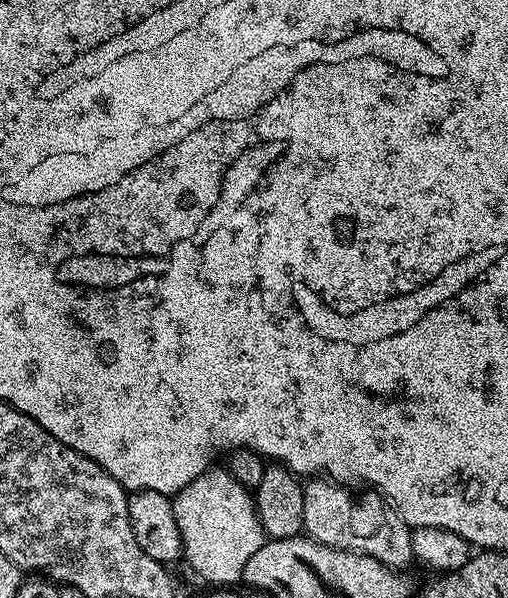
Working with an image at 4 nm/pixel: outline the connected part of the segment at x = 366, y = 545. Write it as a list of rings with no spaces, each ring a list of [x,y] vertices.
[[[310,479],[305,482],[304,491],[303,530],[305,536],[314,541],[324,543],[333,549],[347,549],[350,553],[363,553],[365,557],[376,559],[381,565],[386,565],[395,571],[405,570],[409,561],[415,560],[412,551],[411,528],[394,512],[388,519],[380,519],[376,529],[364,537],[352,537],[348,529],[348,508],[342,502],[341,491],[330,491],[324,487],[324,479]]]

